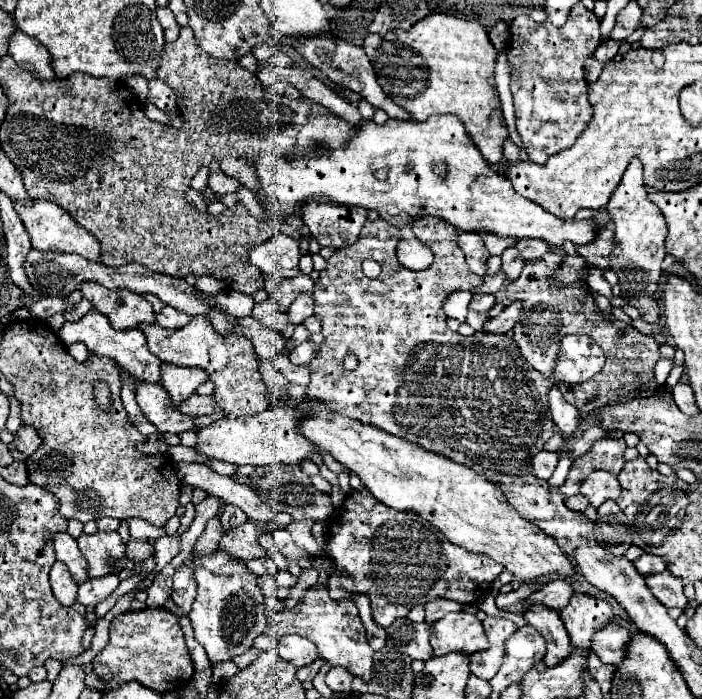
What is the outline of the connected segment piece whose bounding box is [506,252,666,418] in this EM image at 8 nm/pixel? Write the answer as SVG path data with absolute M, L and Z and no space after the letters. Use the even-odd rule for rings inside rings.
M554 252L546 253L540 260L531 261L524 266L518 280L508 282L506 296L510 302L520 300L522 302L522 322L514 326L514 336L526 336L526 342L518 344L520 354L530 362L530 366L546 378L554 378L554 362L558 356L558 344L562 336L566 334L588 334L604 352L606 364L598 376L592 378L592 386L580 384L558 384L558 388L564 394L564 400L578 408L580 416L588 416L594 408L606 406L606 404L618 404L622 400L634 400L634 398L646 398L646 396L658 396L666 390L660 388L660 384L654 380L654 364L660 358L658 344L654 338L644 336L636 332L630 324L616 320L610 312L602 312L592 296L586 296L578 284L570 286L558 286L554 276L556 269L562 262L562 257Z

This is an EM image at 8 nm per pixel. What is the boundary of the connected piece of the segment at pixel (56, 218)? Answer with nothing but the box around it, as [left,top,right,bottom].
[16,200,100,262]

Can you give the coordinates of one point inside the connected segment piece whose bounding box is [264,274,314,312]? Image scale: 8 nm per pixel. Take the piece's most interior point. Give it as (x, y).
(283, 291)

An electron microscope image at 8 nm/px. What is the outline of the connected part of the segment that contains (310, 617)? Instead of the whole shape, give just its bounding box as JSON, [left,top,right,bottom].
[268,586,374,682]

